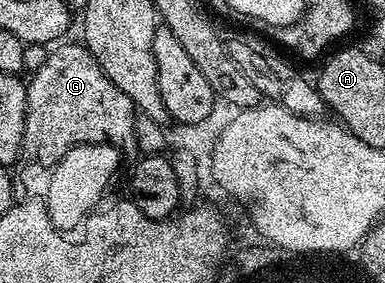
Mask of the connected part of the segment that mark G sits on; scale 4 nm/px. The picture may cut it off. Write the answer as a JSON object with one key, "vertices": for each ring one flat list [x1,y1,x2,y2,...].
{"vertices":[[66,44,55,45,47,53,43,66,33,71,26,82,26,119,22,137,25,157,38,154,43,161,61,161,82,143,93,142,114,146,122,156,137,155,138,145,134,135,136,111,132,100,128,100,128,96,124,96,124,92,120,92,120,88,116,88,116,84,112,84,112,80,108,80,108,76,104,76,100,64,85,45,62,45]]}

